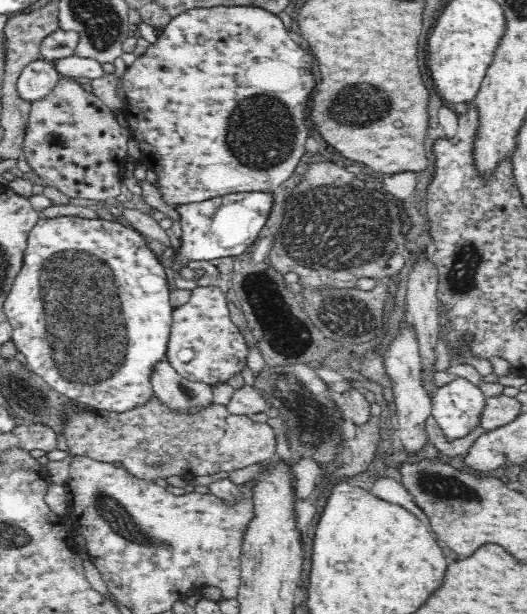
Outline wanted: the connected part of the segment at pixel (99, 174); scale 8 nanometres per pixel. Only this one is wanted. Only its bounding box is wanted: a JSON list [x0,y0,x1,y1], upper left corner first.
[22,74,129,203]

